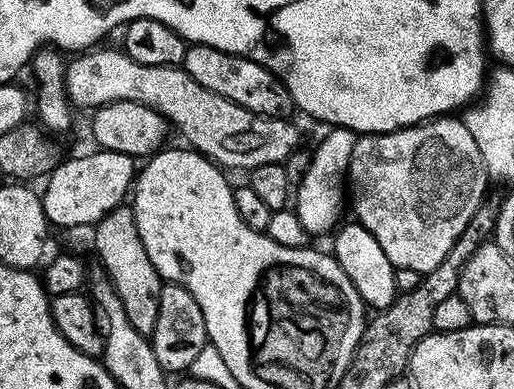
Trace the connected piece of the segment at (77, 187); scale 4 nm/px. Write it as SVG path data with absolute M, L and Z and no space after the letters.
M102 148L83 156L62 159L46 177L45 190L41 192L43 211L50 225L94 226L126 201L137 174L137 164L127 153Z

